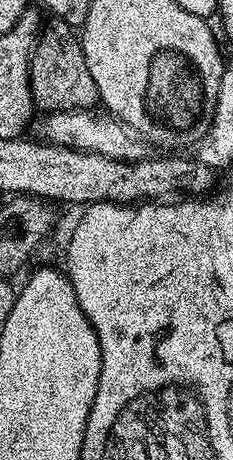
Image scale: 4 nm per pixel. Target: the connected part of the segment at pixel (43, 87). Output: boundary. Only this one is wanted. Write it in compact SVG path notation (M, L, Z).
M58 19L50 20L49 30L42 32L33 48L33 58L29 61L29 82L33 95L33 104L38 110L45 109L46 114L72 109L92 109L99 98L95 79L87 68L87 59L83 55L80 36L68 23Z

